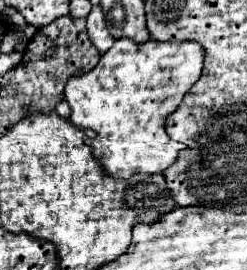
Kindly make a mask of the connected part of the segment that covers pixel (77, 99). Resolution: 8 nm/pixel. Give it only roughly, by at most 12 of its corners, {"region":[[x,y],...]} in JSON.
{"region":[[120,38],[66,84],[114,178],[164,172],[198,42]]}

